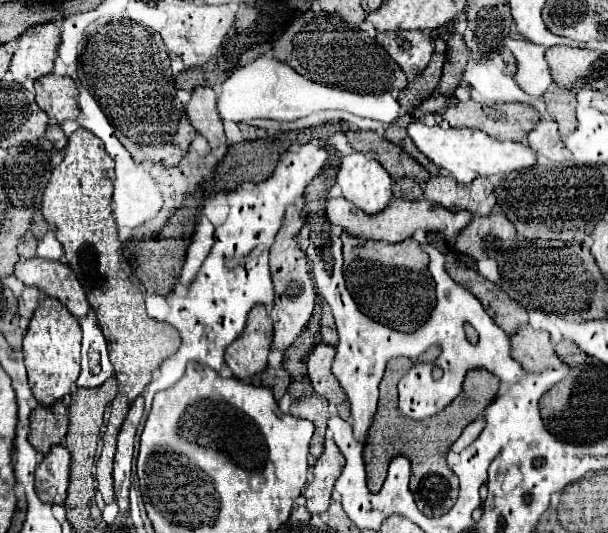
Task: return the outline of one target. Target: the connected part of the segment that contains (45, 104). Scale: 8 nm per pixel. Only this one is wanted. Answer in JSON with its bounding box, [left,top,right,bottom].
[34,74,78,124]

